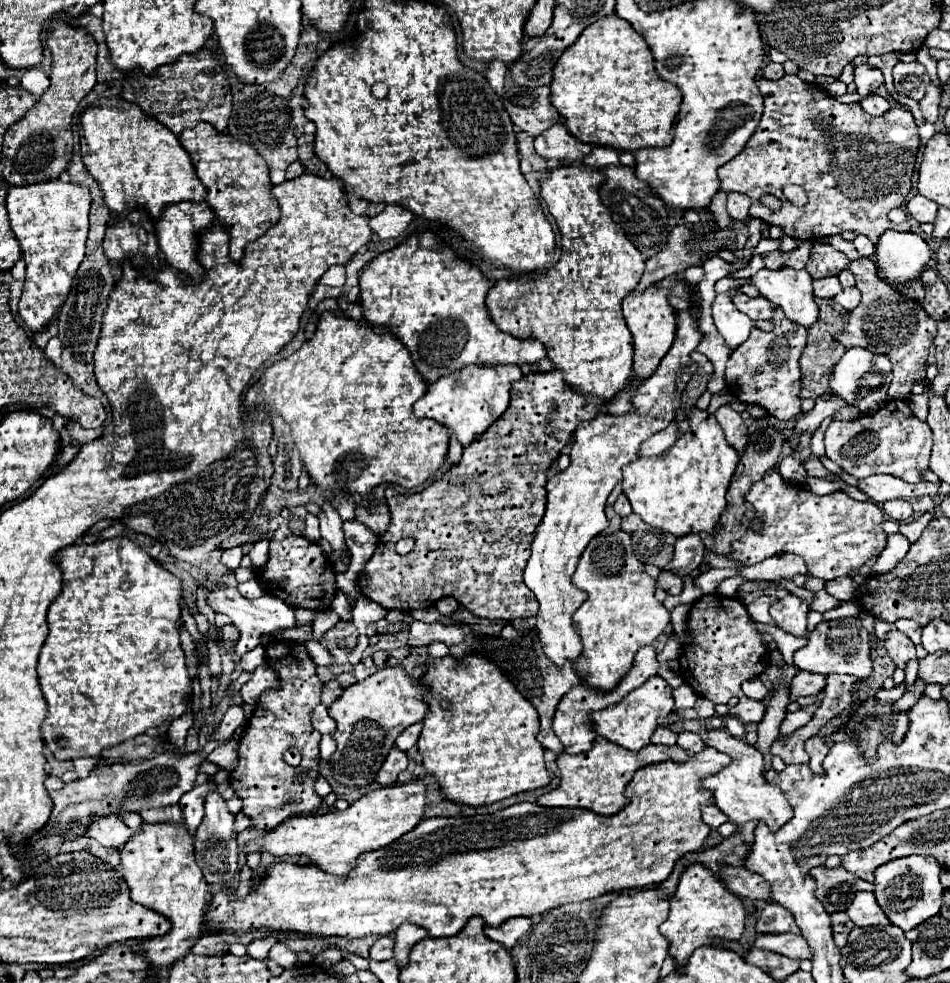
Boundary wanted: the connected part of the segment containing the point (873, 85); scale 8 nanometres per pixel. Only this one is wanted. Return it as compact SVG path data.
M861 64L855 68L855 86L861 100L865 96L875 94L881 84L883 84L883 74L879 68L871 68L869 64Z

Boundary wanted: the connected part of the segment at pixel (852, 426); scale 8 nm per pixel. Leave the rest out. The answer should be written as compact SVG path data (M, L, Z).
M893 400L879 408L871 416L859 416L857 420L839 422L833 420L825 432L825 454L847 474L855 478L867 478L873 474L891 474L905 482L919 482L929 468L931 456L931 428L927 422L919 422L907 402Z

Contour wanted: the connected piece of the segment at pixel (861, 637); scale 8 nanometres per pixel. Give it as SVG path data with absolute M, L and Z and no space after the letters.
M857 616L853 618L839 618L831 622L821 622L811 632L807 646L797 650L793 654L795 666L807 672L815 674L851 674L857 678L869 678L873 672L873 660L871 660L871 648L869 648L869 632L863 628L861 620Z

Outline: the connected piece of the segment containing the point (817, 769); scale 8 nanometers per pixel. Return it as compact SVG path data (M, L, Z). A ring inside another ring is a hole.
M813 736L813 738L809 738L809 740L805 742L805 752L811 756L811 760L809 760L811 770L813 770L815 774L821 774L821 772L823 772L821 762L823 762L823 758L825 758L827 752L829 752L829 744L825 744L825 740L823 740L821 736Z

